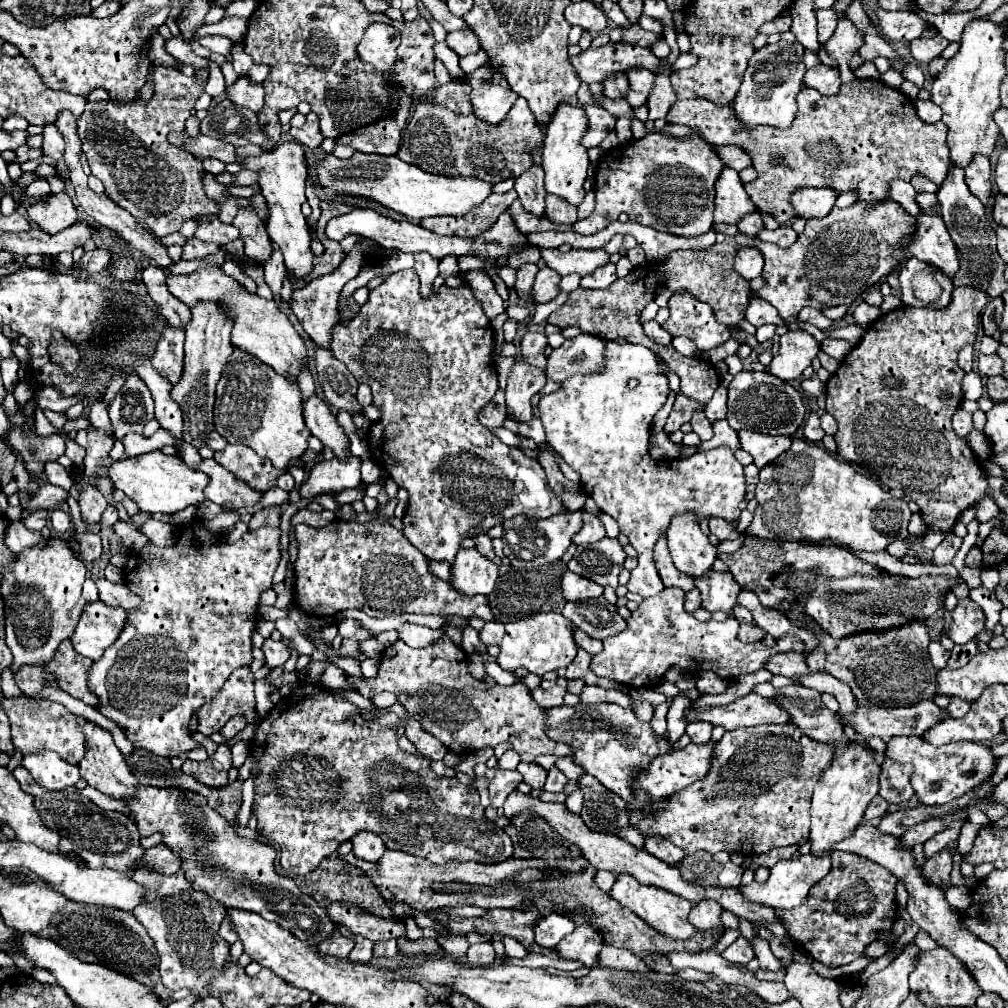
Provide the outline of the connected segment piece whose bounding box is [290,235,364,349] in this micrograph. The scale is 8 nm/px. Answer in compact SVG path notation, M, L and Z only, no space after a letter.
M348 235L340 241L342 249L346 251L346 257L344 261L340 263L338 269L334 269L332 273L316 279L316 281L310 281L304 289L298 289L292 293L290 297L290 309L294 311L294 315L298 317L298 321L302 323L304 331L310 335L310 339L316 343L316 347L322 347L322 349L330 349L330 343L332 343L332 327L340 321L340 315L338 315L338 297L340 297L340 289L358 275L358 271L362 269L364 265L364 257L362 257L362 247L356 245L360 237L356 235Z

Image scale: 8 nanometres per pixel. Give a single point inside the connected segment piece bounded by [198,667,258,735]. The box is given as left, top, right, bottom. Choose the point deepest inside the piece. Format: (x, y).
(237, 698)

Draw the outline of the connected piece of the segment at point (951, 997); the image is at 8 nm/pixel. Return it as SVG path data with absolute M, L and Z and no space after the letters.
M944 947L920 951L918 963L910 973L910 991L920 997L920 1003L928 1007L966 1007L974 1005L982 995L982 989L974 981L974 977L966 971L966 967Z

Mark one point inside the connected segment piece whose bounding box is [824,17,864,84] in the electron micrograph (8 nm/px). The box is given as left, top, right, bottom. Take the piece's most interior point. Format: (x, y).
(847, 40)

